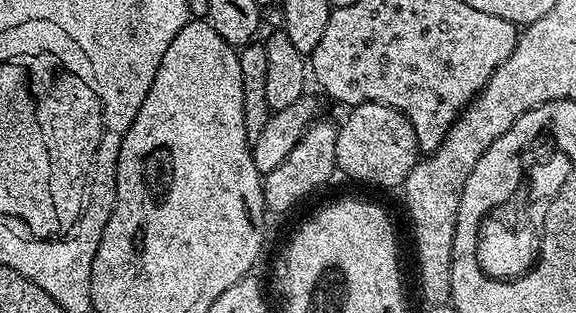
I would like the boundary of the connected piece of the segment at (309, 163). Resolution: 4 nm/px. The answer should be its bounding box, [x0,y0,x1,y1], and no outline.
[263,122,338,213]

